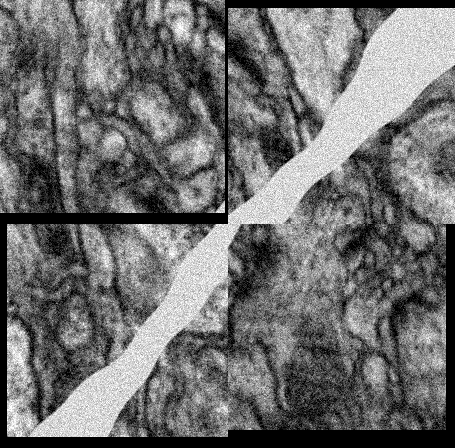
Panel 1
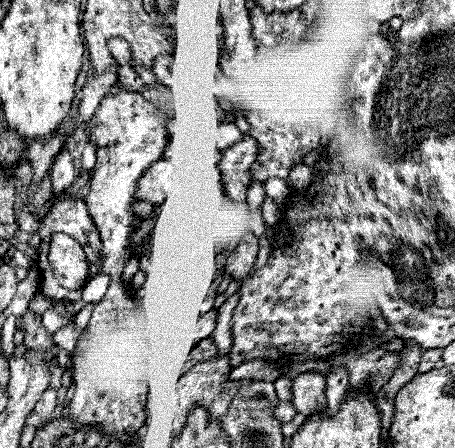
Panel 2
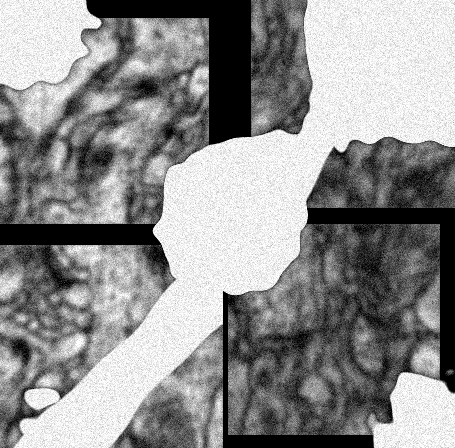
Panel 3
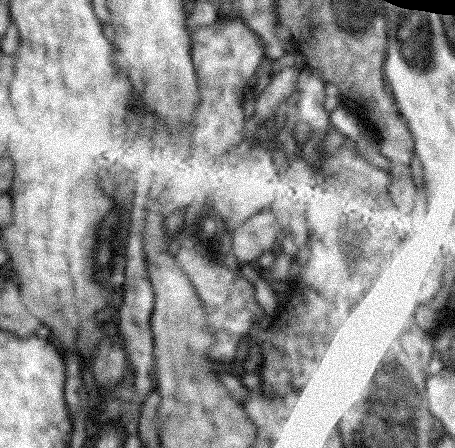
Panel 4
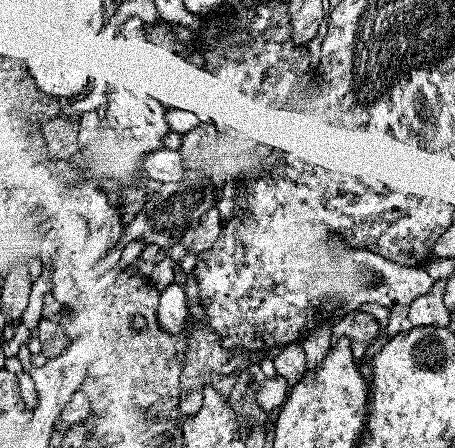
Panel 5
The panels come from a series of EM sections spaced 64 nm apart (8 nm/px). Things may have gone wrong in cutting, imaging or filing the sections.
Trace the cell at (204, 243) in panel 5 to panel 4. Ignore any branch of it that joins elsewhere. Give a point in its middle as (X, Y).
(258, 234)

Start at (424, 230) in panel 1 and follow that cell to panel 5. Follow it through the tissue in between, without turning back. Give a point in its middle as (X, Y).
(16, 293)

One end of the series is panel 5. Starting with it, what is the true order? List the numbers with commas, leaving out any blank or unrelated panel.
5, 2, 3, 1, 4

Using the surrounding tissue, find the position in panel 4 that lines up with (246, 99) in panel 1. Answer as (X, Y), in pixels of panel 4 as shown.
(359, 157)

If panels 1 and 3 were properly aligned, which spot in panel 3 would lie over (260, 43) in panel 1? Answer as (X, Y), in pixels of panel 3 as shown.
(118, 82)

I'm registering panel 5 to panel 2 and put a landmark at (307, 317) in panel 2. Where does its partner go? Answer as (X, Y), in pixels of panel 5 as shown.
(275, 299)

